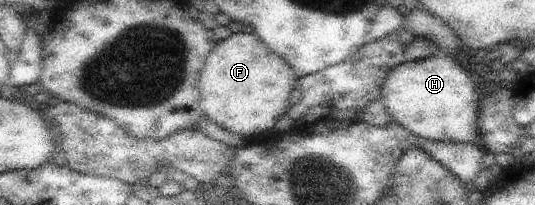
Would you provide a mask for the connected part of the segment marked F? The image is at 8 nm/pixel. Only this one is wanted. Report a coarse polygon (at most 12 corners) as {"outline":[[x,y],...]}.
{"outline":[[231,33],[199,76],[221,128],[263,138],[295,69],[256,33]]}

